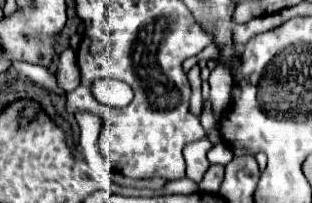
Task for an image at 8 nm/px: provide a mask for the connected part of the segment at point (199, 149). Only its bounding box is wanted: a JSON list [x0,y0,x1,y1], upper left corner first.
[185,137,213,183]

